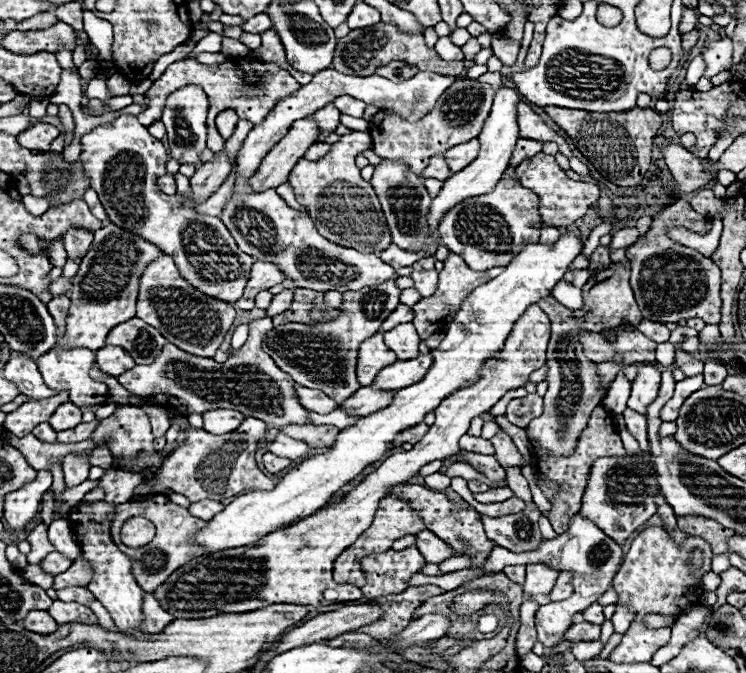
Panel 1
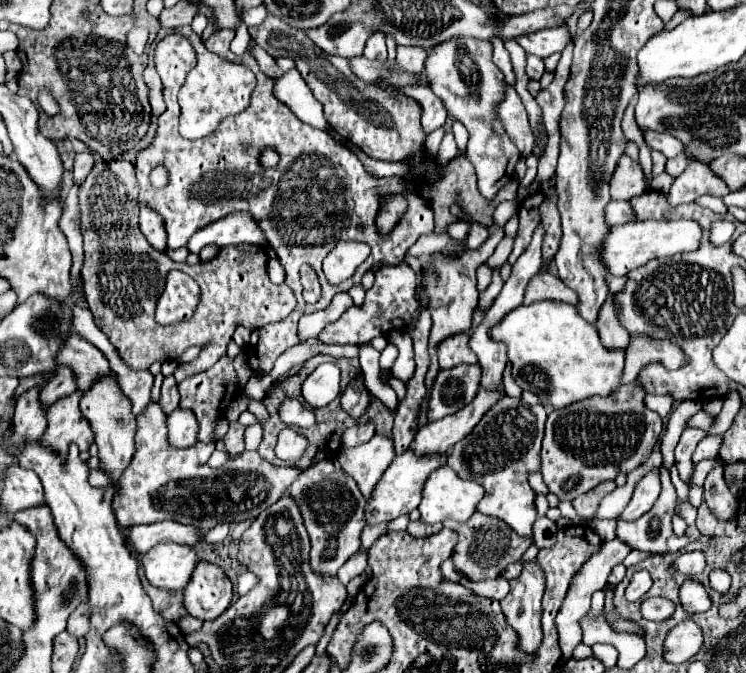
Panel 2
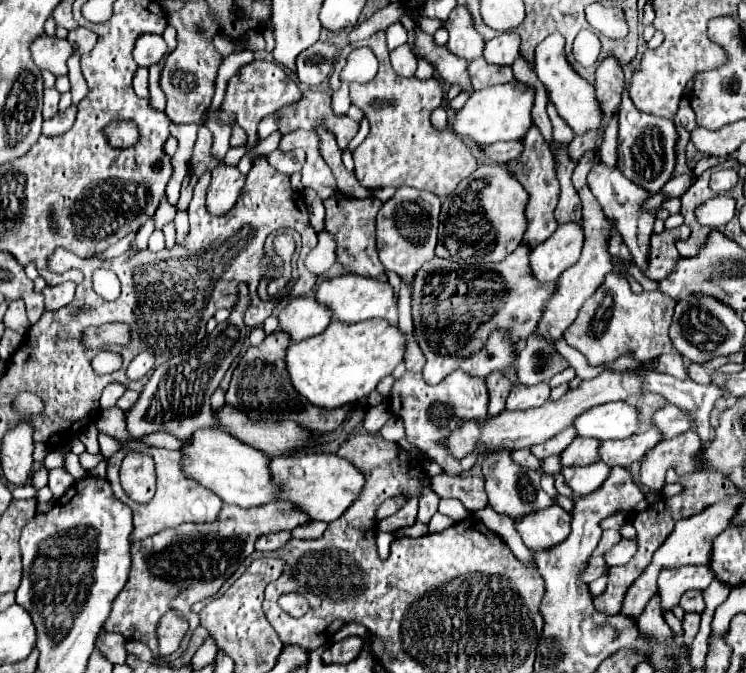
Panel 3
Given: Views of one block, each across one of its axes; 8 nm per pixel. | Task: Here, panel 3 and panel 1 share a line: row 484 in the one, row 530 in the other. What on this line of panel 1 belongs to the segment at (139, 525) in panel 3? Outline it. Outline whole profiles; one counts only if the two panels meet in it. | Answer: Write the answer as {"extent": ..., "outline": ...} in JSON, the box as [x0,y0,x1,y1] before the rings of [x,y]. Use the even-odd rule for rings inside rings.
{"extent":[112,494,206,594],"outline":[[[154,494],[142,502],[126,502],[126,504],[116,506],[116,516],[112,520],[112,540],[124,554],[128,554],[132,558],[132,574],[136,576],[136,582],[140,584],[140,588],[144,592],[152,594],[176,568],[184,566],[186,562],[190,562],[196,556],[206,554],[206,550],[198,550],[198,546],[194,546],[194,542],[190,542],[190,534],[194,534],[194,530],[200,530],[202,526],[206,526],[204,520],[194,518],[186,508],[170,502],[168,496]],[[134,516],[150,518],[152,524],[156,526],[154,540],[150,544],[146,544],[144,548],[126,548],[120,542],[120,528],[124,526],[126,520],[130,520]]]}

